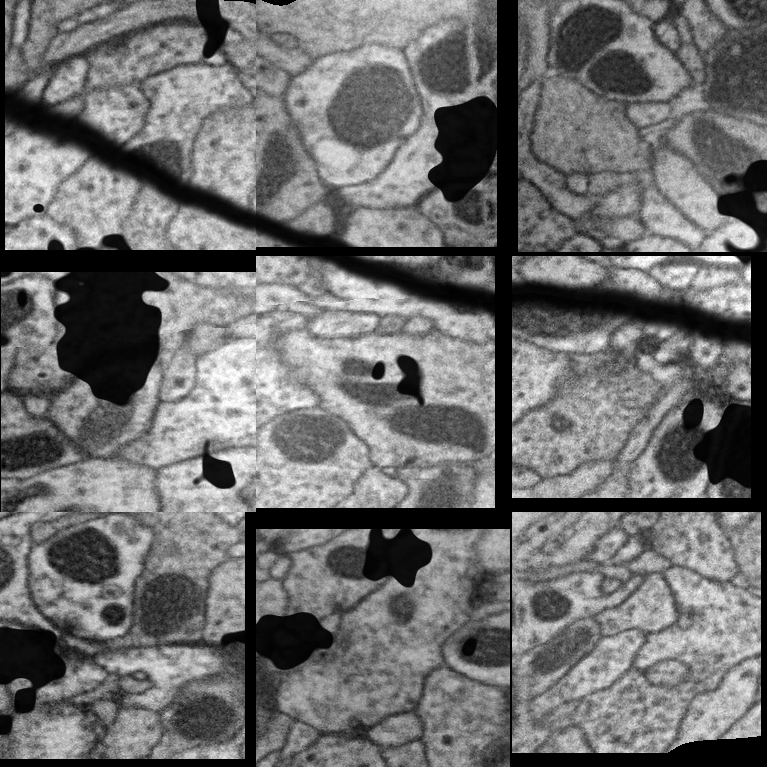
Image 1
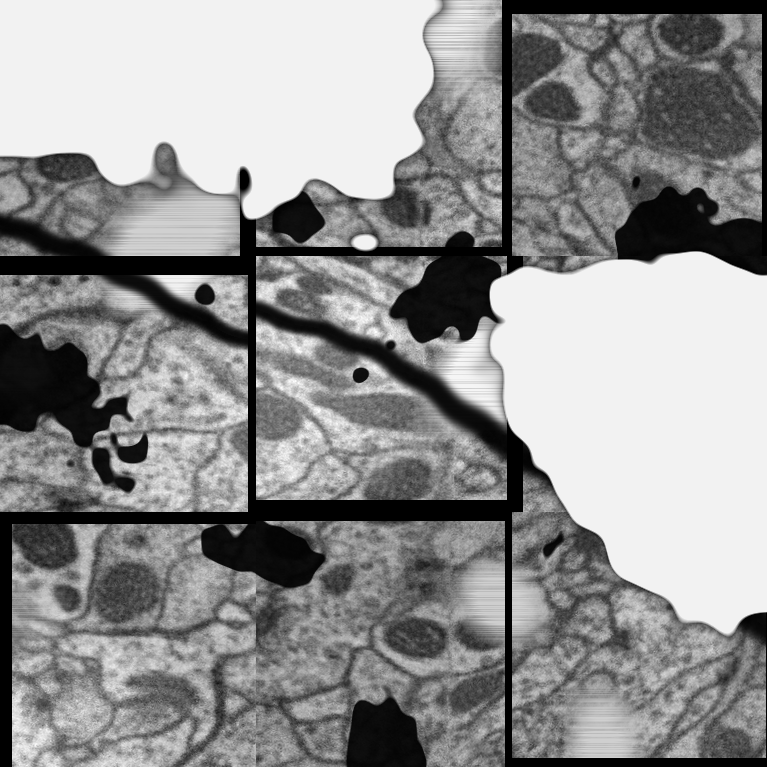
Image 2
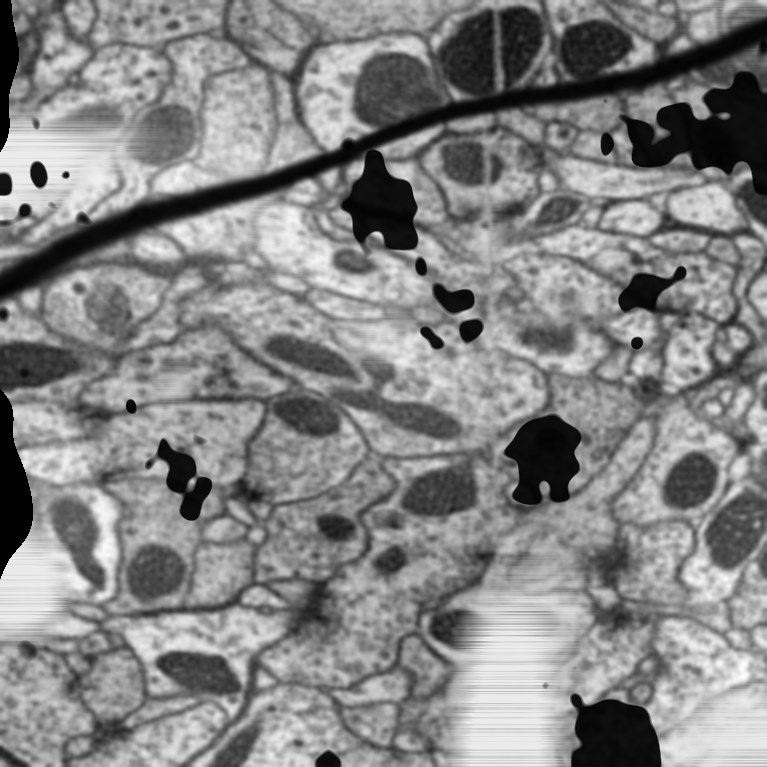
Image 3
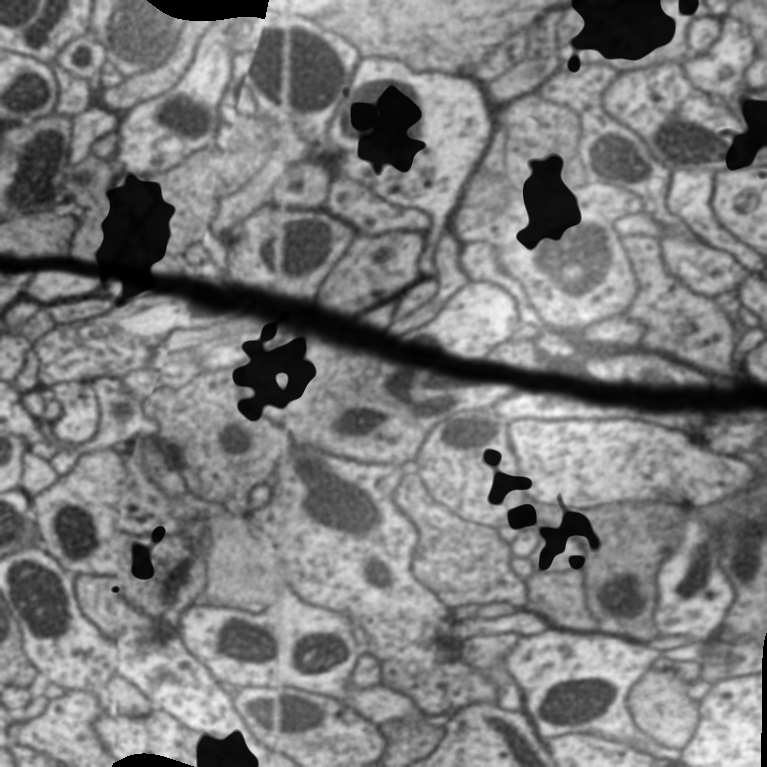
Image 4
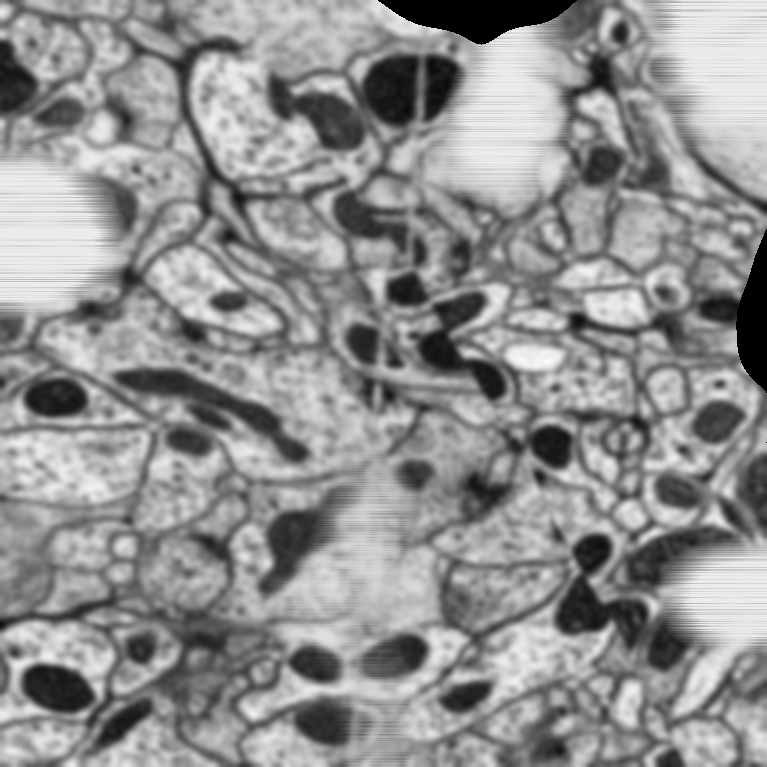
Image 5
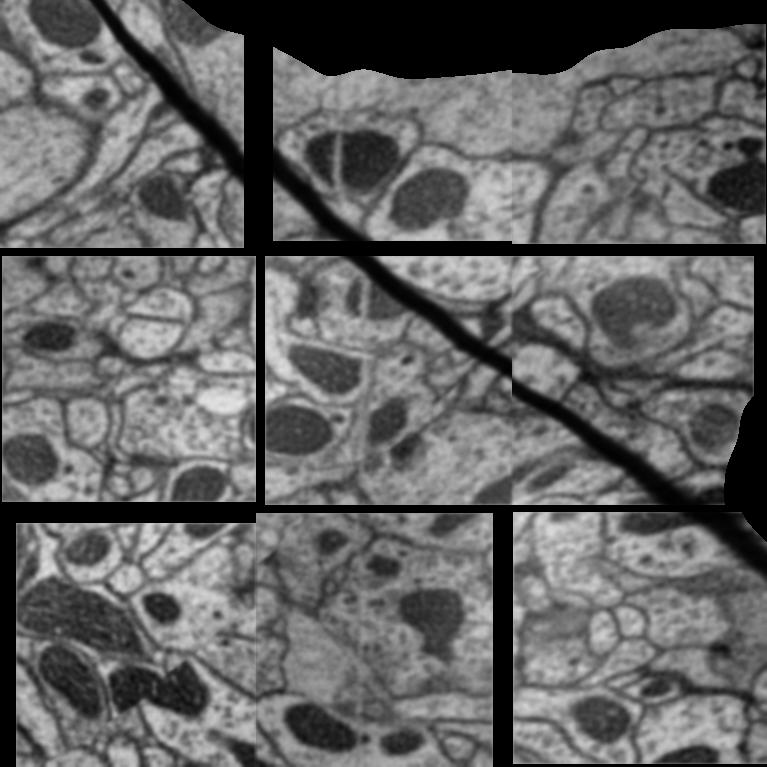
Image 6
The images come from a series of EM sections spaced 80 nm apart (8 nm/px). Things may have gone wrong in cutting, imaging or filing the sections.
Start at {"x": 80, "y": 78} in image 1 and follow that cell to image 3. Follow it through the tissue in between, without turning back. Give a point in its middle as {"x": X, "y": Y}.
{"x": 77, "y": 13}

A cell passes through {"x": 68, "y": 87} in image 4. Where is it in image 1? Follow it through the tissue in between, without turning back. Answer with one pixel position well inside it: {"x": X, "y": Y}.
{"x": 706, "y": 29}

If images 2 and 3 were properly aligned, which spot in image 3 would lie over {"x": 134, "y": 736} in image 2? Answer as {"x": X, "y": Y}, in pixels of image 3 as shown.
{"x": 168, "y": 719}

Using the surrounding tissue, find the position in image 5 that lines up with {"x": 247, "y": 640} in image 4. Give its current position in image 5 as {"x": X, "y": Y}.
{"x": 390, "y": 657}

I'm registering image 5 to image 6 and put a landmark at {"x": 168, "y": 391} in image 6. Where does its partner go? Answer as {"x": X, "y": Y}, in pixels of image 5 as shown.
{"x": 588, "y": 353}

